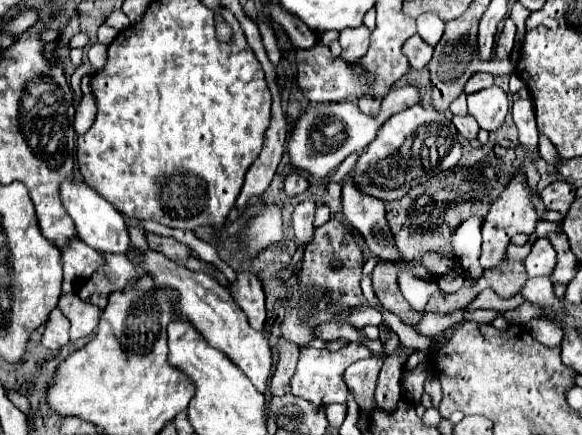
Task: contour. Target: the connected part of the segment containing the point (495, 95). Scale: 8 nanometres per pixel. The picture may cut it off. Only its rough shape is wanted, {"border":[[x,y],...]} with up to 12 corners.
{"border":[[497,85],[467,95],[469,113],[485,131],[499,129],[509,111]]}

